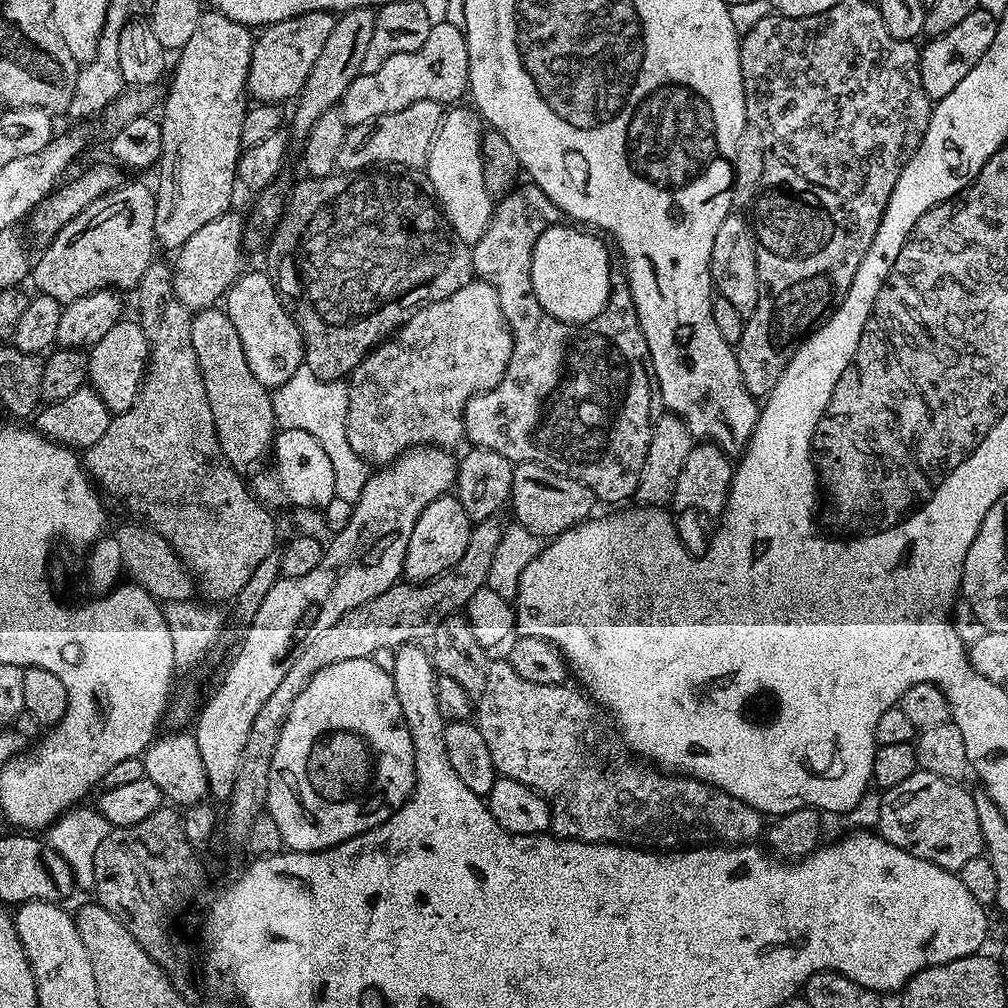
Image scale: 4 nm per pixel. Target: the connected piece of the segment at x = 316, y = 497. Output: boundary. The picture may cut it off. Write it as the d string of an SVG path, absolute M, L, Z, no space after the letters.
M280 428L276 433L271 455L276 456L276 469L272 476L260 476L254 483L254 492L261 501L269 502L281 492L284 500L288 504L293 504L296 508L316 508L323 509L335 497L334 490L334 470L330 466L330 457L326 455L326 450L322 450L322 445L306 434L306 430L290 430Z

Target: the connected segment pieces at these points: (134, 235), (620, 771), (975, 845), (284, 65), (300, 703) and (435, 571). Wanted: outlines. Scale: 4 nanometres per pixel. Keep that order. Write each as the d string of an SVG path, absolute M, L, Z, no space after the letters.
M121 183L120 187L107 192L98 198L82 214L78 214L66 226L62 226L59 234L47 244L40 256L40 261L30 268L31 283L36 283L35 291L42 296L54 298L61 306L74 302L91 292L103 288L113 290L135 289L140 283L142 274L146 274L149 264L153 263L152 251L158 248L156 231L154 230L154 210L156 194L151 187L144 184Z
M493 659L486 670L486 690L482 690L482 694L474 704L474 722L478 726L478 730L482 730L482 738L486 742L486 747L490 749L490 758L494 758L497 773L503 779L522 782L526 787L539 792L547 800L548 807L552 809L551 835L559 836L562 840L581 840L591 844L622 844L645 850L683 850L689 846L739 846L759 841L759 836L761 839L761 813L746 806L746 802L742 802L706 782L696 780L692 776L673 774L667 770L661 770L643 759L634 759L633 753L615 735L612 737L604 733L604 728L600 725L599 714L601 715L601 713L598 711L597 705L587 695L581 694L579 691L576 693L574 689L568 687L567 683L542 686L538 682L526 682L526 678L520 677L514 671L514 666L508 664L507 659Z
M923 770L910 774L902 786L887 789L881 795L884 797L880 800L879 835L886 842L914 854L914 858L929 860L934 866L959 873L970 858L978 858L984 852L976 797L964 786Z
M303 12L289 20L267 25L261 31L264 33L255 37L252 46L247 95L253 101L275 105L279 105L280 100L291 101L299 96L306 78L310 78L310 70L314 70L318 54L322 54L322 46L326 46L326 38L330 38L330 30L334 30L335 25L336 16L331 12Z
M355 658L354 661L335 662L318 670L309 685L302 690L292 708L289 710L284 724L281 726L280 737L270 762L269 788L266 812L267 815L278 822L278 830L282 830L282 838L285 845L294 852L320 852L324 848L332 848L336 844L346 842L363 832L369 832L377 828L382 822L386 822L397 812L410 798L410 794L416 785L416 755L414 754L414 742L410 738L408 724L404 721L402 706L398 706L398 694L394 690L392 673L387 667L375 664L375 659Z
M455 495L440 496L430 502L417 518L414 534L410 534L410 542L404 559L403 579L408 582L423 582L441 576L462 554L466 554L466 542L470 542L473 521L468 519L466 510L462 510L462 502Z

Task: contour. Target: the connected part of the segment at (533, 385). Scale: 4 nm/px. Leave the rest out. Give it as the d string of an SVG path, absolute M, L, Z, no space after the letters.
M524 182L521 188L516 188L511 192L512 189L507 194L499 197L498 203L493 207L488 228L482 234L482 238L478 238L475 244L471 245L473 273L479 279L496 288L498 302L502 306L502 314L506 318L508 328L512 332L512 353L510 354L510 362L506 366L506 370L502 374L498 386L494 386L489 392L479 392L477 396L470 398L466 402L466 406L464 407L464 434L467 443L478 448L494 450L494 454L502 454L502 458L511 460L516 464L534 462L535 464L544 464L547 468L553 468L558 474L566 474L566 478L574 478L574 482L582 482L582 486L586 486L595 494L597 501L604 503L605 500L606 503L612 504L608 506L619 505L616 504L619 500L629 499L628 501L631 501L636 495L636 487L640 481L640 471L646 462L646 450L650 446L650 438L652 437L652 426L654 423L654 415L652 416L654 377L652 375L650 350L646 346L646 338L642 334L642 326L638 322L634 298L628 289L628 274L623 270L613 271L612 289L608 295L606 306L602 310L602 314L595 316L589 324L579 326L564 324L561 320L554 319L549 312L544 312L532 289L532 279L530 278L532 255L534 254L534 246L538 242L539 236L548 227L559 225L562 220L562 213L560 207L554 202L550 202L548 195L536 184Z

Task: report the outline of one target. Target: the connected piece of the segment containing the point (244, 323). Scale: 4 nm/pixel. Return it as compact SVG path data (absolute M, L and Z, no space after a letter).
M245 271L236 283L228 289L226 293L226 311L230 322L234 322L234 330L238 330L238 338L242 338L242 350L246 354L246 362L250 366L250 371L254 373L254 378L262 382L265 388L274 390L282 382L294 374L304 364L304 339L290 314L284 309L284 302L276 285L273 284L271 275L267 271L248 272Z

